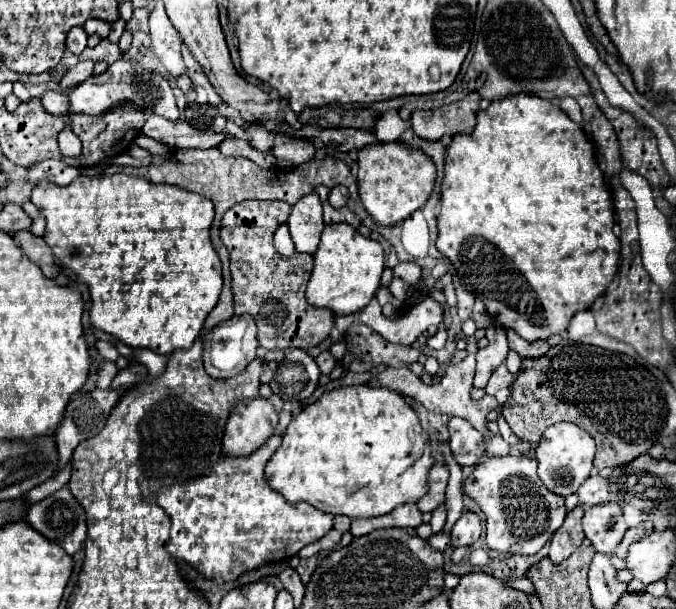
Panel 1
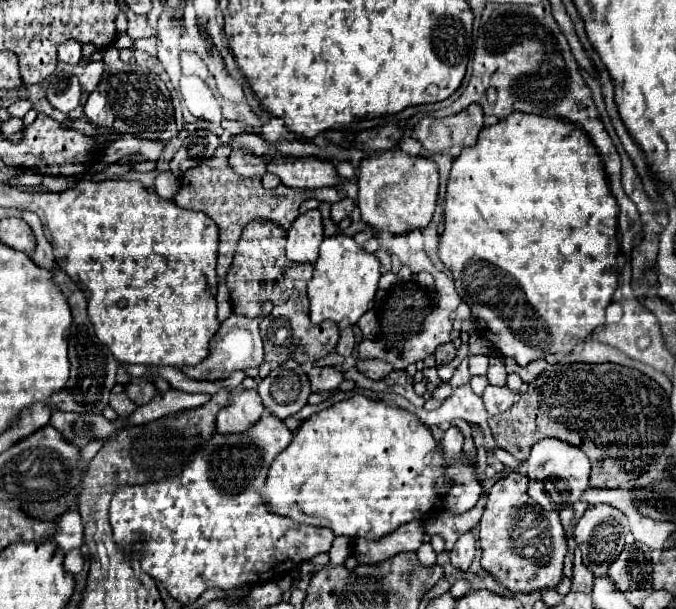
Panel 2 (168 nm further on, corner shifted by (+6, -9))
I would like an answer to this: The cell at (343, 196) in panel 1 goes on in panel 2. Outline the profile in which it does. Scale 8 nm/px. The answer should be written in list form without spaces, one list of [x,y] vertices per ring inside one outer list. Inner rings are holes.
[[[342,199],[342,201],[334,203],[332,205],[332,221],[336,221],[336,225],[338,225],[342,219],[346,219],[354,211],[354,207],[356,207],[356,203],[352,199]]]

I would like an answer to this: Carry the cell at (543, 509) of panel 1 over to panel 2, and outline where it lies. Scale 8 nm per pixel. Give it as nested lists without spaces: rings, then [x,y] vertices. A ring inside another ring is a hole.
[[[510,471],[506,477],[498,479],[498,481],[494,483],[494,487],[490,489],[490,493],[488,493],[488,505],[486,505],[484,515],[482,515],[482,521],[480,521],[480,549],[482,549],[482,559],[480,559],[480,563],[482,563],[482,569],[488,571],[502,587],[506,587],[506,589],[512,591],[512,593],[534,593],[534,591],[542,591],[542,589],[556,589],[556,587],[560,585],[562,577],[564,577],[562,567],[564,567],[564,557],[566,557],[566,551],[568,551],[568,543],[566,543],[564,527],[562,527],[562,523],[560,523],[560,519],[558,519],[558,511],[546,511],[546,509],[542,509],[540,505],[536,505],[536,503],[530,499],[530,495],[526,493],[526,489],[528,489],[528,477],[526,477],[526,475],[520,475],[520,473]]]

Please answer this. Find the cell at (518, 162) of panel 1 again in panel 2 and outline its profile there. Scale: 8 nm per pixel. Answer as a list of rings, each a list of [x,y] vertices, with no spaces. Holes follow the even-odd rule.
[[[512,113],[510,117],[502,119],[492,127],[484,127],[480,131],[478,143],[474,147],[462,149],[460,157],[456,157],[448,189],[446,189],[446,203],[444,203],[444,233],[440,237],[440,259],[444,267],[452,273],[458,295],[470,307],[474,319],[480,325],[480,331],[492,345],[504,355],[512,357],[518,365],[528,365],[530,361],[544,359],[548,353],[572,353],[574,347],[584,341],[590,333],[598,327],[606,325],[604,309],[612,301],[612,295],[618,287],[616,275],[616,257],[620,253],[620,245],[616,239],[618,233],[618,203],[608,189],[606,173],[602,169],[602,159],[598,157],[598,149],[578,125],[558,119],[558,117],[542,117],[542,115],[528,115],[528,113]]]

